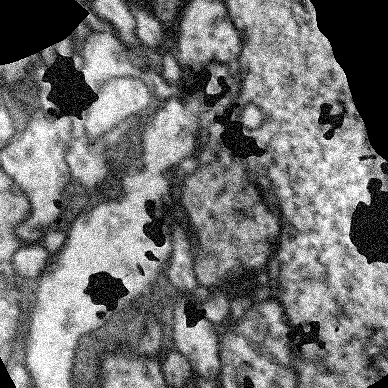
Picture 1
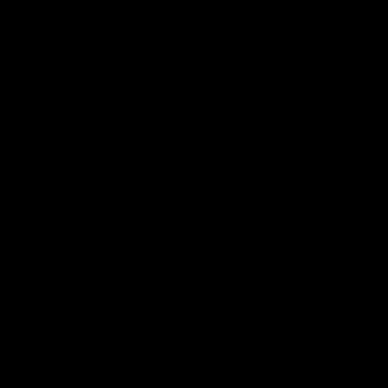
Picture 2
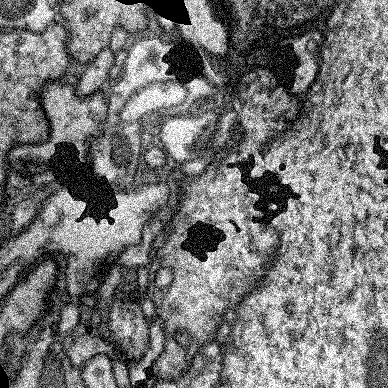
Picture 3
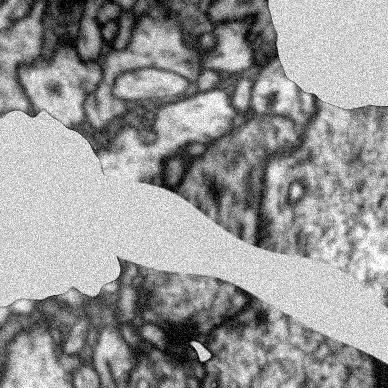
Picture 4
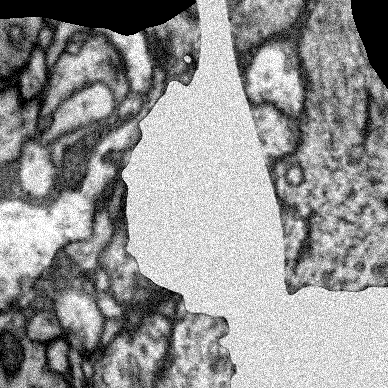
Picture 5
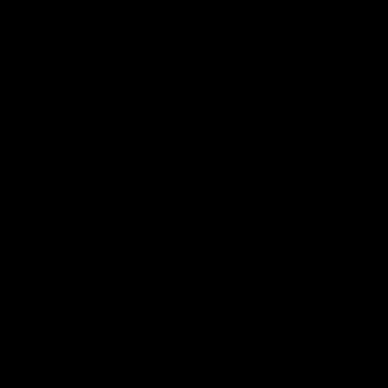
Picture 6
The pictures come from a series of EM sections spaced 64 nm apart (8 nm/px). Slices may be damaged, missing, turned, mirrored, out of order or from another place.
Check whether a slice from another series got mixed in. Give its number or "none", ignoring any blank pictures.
none

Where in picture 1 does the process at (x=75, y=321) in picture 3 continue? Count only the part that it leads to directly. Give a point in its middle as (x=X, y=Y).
(x=151, y=345)

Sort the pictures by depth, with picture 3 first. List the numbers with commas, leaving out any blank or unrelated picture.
3, 5, 1, 4

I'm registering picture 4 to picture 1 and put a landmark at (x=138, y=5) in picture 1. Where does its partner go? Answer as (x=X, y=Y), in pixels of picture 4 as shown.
(x=235, y=43)

